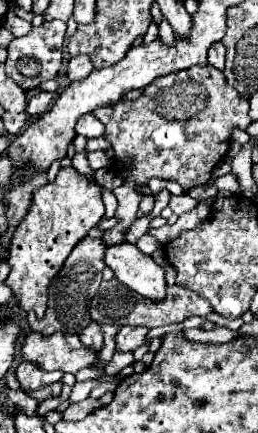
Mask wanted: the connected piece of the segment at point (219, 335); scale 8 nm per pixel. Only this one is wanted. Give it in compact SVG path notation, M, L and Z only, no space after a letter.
M215 327L211 331L205 331L205 329L187 329L185 331L187 337L199 341L199 343L215 343L215 345L221 345L221 343L229 343L231 339L237 337L237 331L231 331L227 327Z

